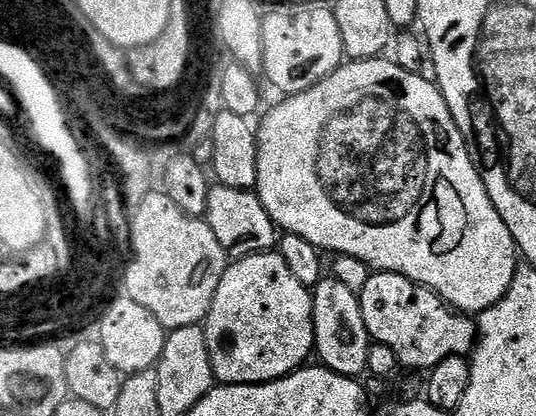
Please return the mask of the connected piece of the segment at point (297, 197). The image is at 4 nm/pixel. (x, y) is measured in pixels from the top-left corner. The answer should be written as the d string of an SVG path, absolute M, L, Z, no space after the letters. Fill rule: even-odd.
M385 56L359 58L342 61L340 68L331 72L331 76L319 80L319 84L280 100L282 102L278 106L264 111L265 119L262 120L261 126L259 122L256 127L259 176L255 187L257 199L263 204L263 208L267 208L271 220L278 228L286 234L302 237L321 252L330 250L333 254L358 258L363 265L370 266L370 271L407 276L423 284L428 290L434 290L447 305L460 310L462 314L480 316L484 310L503 300L507 288L511 288L511 280L519 265L519 251L507 224L503 224L503 216L495 212L495 204L491 204L491 196L487 196L480 169L436 82L427 81L422 73L401 68L396 61Z

